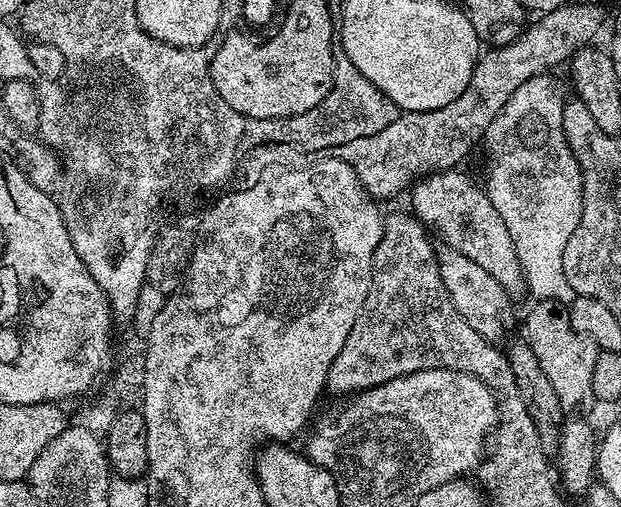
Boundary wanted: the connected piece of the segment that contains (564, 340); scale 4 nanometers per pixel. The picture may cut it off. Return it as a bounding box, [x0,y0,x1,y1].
[524,301,600,415]

